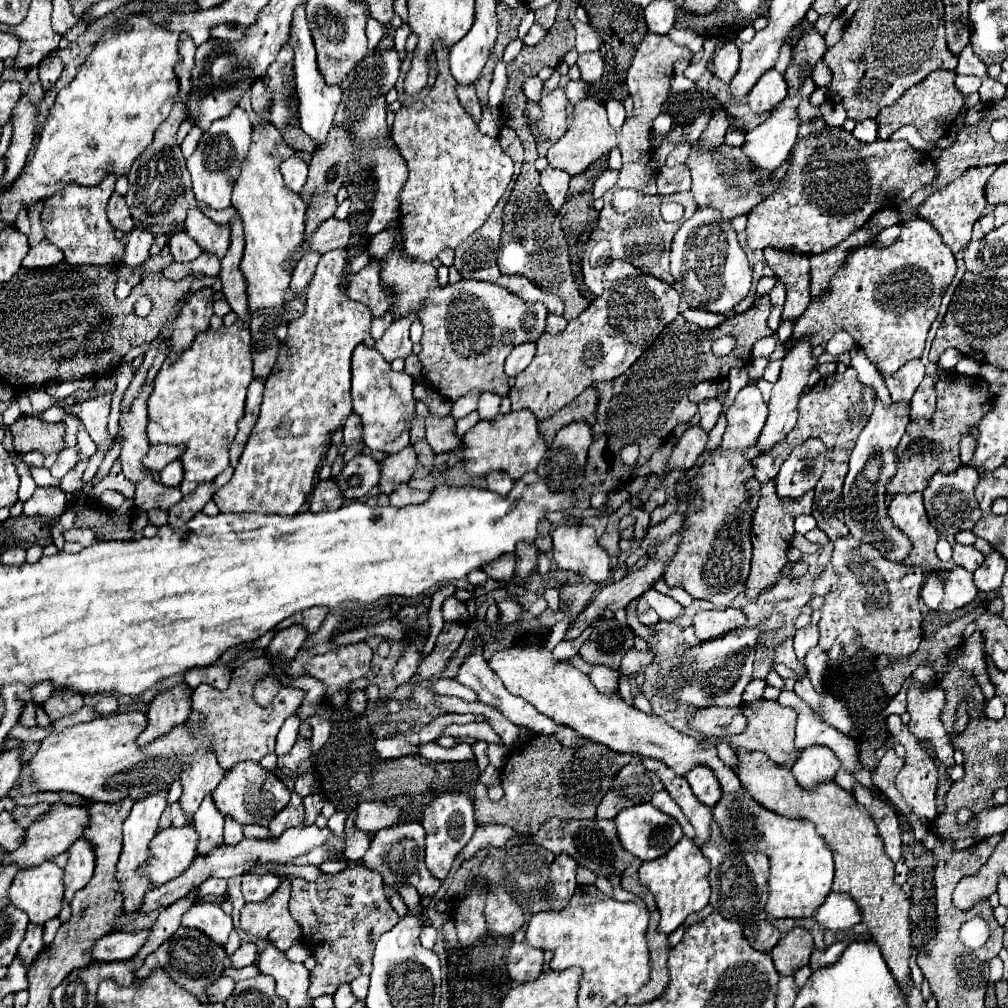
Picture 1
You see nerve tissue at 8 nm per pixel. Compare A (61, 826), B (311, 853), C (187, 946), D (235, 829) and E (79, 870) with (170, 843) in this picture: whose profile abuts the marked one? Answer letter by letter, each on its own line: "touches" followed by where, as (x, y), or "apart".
A: apart
B: touches (180, 874)
C: apart
D: apart
E: apart

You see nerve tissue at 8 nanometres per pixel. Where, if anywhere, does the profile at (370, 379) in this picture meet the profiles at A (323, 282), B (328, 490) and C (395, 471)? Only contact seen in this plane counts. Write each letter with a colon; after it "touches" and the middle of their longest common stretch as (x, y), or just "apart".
A: touches (351, 377)
B: apart
C: touches (400, 450)

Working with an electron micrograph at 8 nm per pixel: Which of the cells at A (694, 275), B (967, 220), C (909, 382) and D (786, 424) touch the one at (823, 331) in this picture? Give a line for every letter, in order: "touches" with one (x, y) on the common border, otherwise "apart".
A: apart
B: touches (938, 231)
C: touches (901, 367)
D: touches (804, 338)

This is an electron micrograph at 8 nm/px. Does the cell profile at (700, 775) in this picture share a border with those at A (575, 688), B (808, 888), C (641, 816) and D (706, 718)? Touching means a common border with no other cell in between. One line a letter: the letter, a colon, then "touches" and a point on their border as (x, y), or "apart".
A: touches (711, 772)
B: touches (716, 802)
C: apart
D: apart

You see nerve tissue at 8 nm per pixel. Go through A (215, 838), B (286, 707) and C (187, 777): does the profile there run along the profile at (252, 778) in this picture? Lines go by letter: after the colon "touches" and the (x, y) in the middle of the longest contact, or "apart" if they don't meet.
A: touches (216, 806)
B: touches (242, 761)
C: touches (218, 783)

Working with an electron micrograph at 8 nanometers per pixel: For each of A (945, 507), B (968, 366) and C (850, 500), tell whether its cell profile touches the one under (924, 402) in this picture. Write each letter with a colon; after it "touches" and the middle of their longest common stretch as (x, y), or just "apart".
A: apart
B: apart
C: touches (909, 411)

